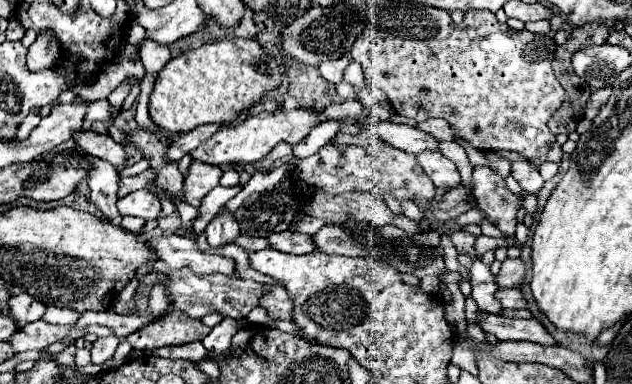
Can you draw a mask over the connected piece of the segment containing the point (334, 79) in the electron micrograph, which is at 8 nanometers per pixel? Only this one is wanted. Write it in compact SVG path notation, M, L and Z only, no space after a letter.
M342 57L338 61L324 61L318 69L322 73L322 77L328 81L328 83L340 83L342 81L342 75L344 75L344 69L348 65L348 59Z

